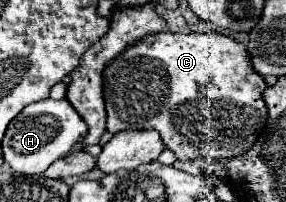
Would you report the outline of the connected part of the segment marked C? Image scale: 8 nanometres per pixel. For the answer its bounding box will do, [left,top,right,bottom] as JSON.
[104,32,268,160]

